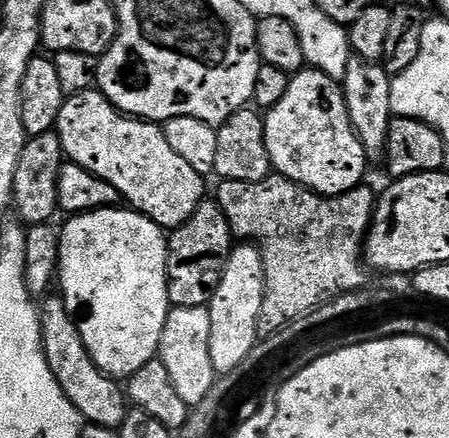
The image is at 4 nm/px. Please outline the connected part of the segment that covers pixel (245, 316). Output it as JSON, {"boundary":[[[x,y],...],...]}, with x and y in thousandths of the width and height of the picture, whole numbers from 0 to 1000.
{"boundary":[[[559,553],[528,555],[503,598],[494,644],[486,644],[486,662],[477,662],[472,687],[459,696],[468,717],[468,826],[477,826],[481,852],[521,847],[570,788],[586,678],[588,600],[579,571]]]}

